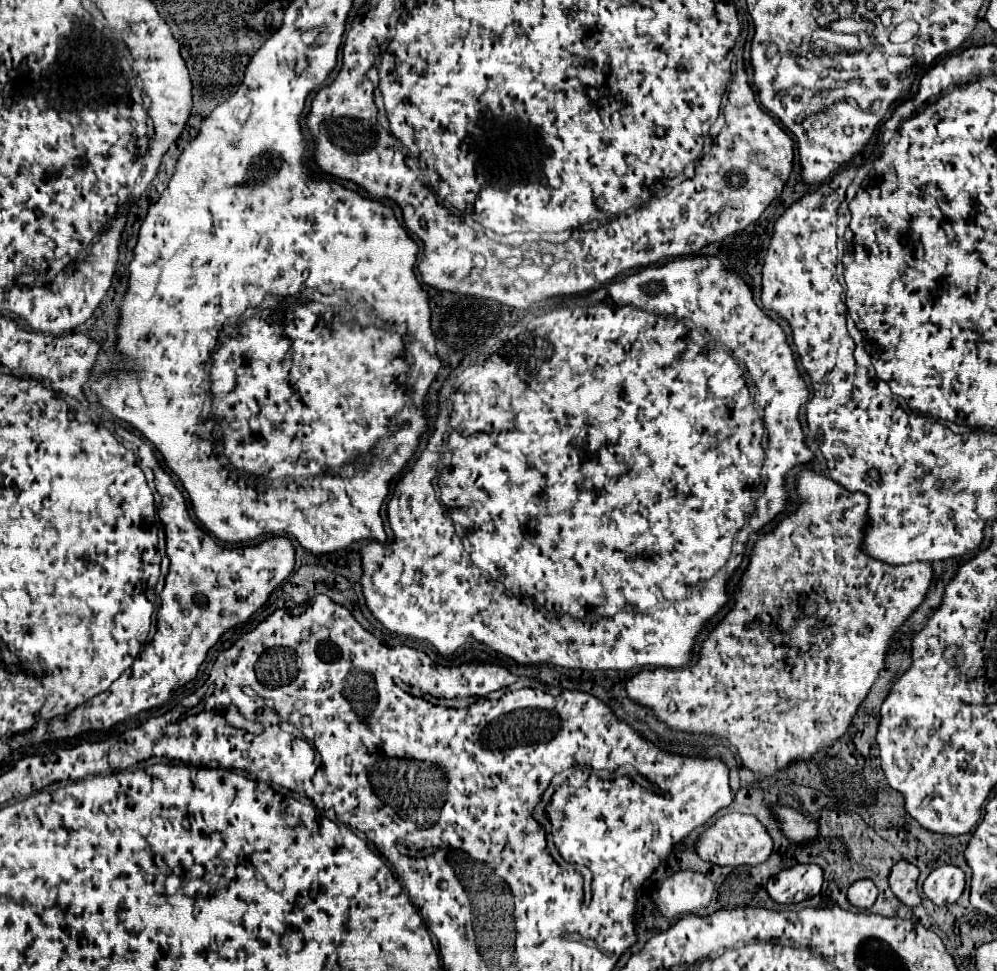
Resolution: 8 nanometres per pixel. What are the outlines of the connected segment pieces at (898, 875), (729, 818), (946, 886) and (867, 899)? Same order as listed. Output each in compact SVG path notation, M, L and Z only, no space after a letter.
M899 861L891 869L889 887L895 893L895 897L907 907L917 907L921 903L921 897L917 893L917 877L919 877L919 869L907 861Z
M727 813L721 819L717 819L709 829L705 829L699 835L697 841L697 853L703 861L711 861L715 865L759 865L769 859L773 851L773 841L763 827L763 823L753 815L741 815L741 813Z
M943 865L929 873L923 883L923 893L935 905L951 905L955 903L965 887L965 875L959 867Z
M861 879L861 881L855 881L849 887L847 897L849 897L851 905L855 905L859 909L871 909L873 903L875 903L875 899L877 899L877 887L869 879Z

